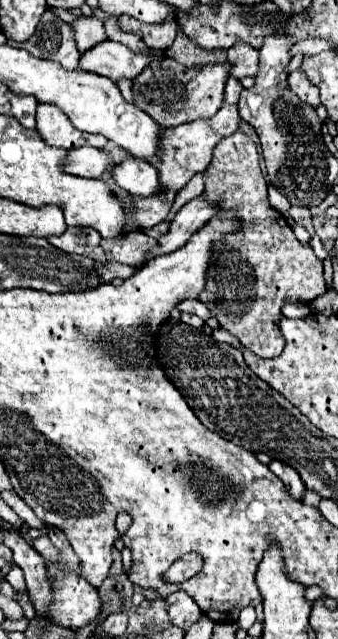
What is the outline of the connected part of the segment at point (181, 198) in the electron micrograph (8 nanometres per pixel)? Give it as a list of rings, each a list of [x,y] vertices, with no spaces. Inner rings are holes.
[[[197,173],[197,177],[193,177],[193,179],[177,193],[177,199],[175,199],[175,203],[173,203],[173,207],[171,207],[171,213],[169,213],[169,217],[167,217],[165,221],[171,221],[171,219],[175,217],[175,213],[177,213],[185,203],[189,203],[191,199],[199,197],[199,195],[203,193],[203,187],[205,187],[203,173]]]

